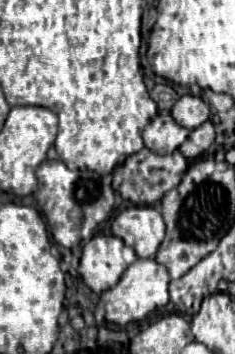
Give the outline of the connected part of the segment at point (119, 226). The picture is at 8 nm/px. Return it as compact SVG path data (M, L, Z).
M135 205L113 220L111 230L131 246L139 258L153 258L165 236L165 222L153 206Z

